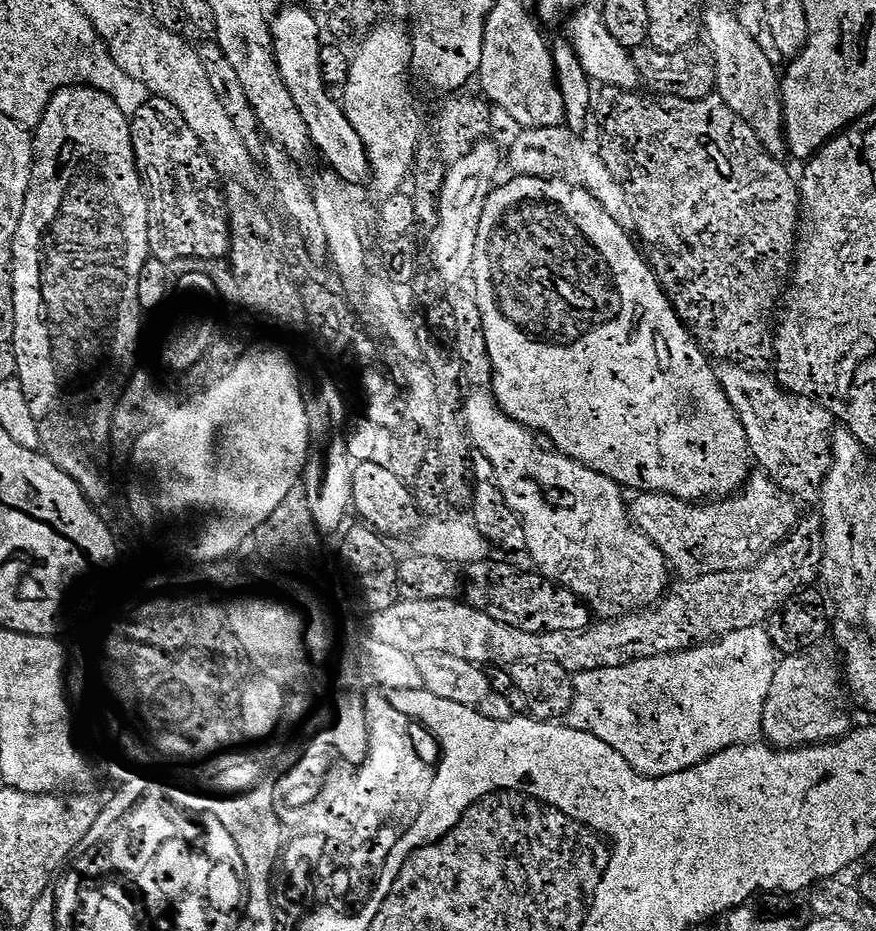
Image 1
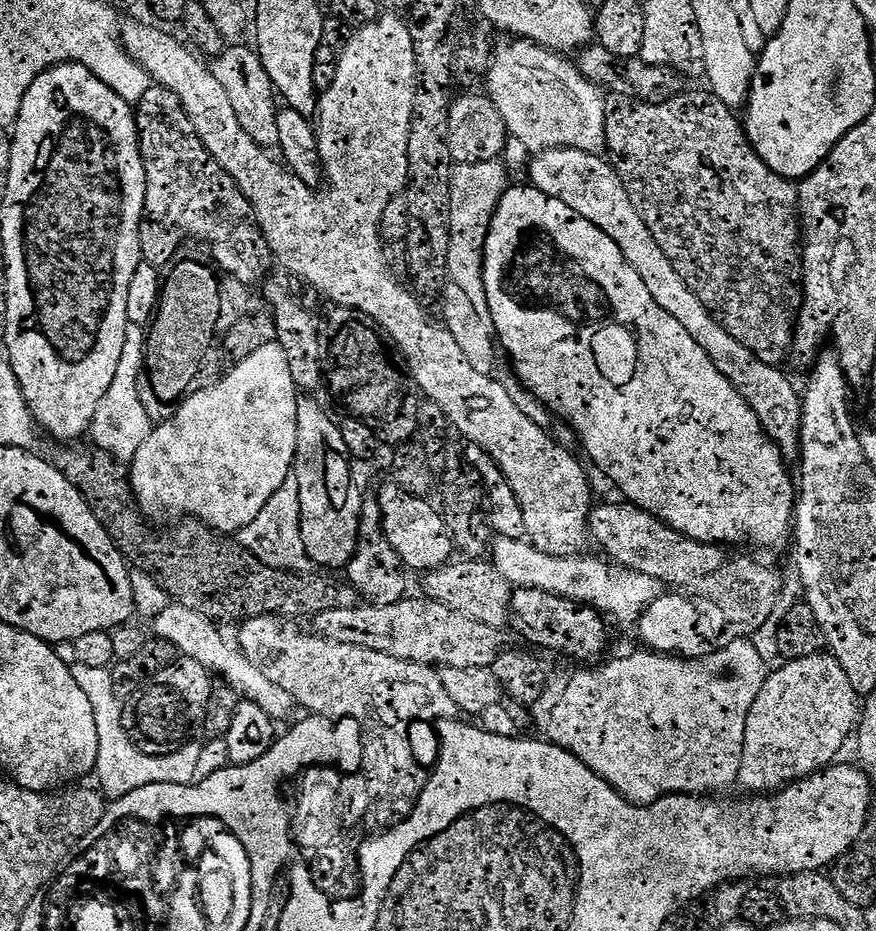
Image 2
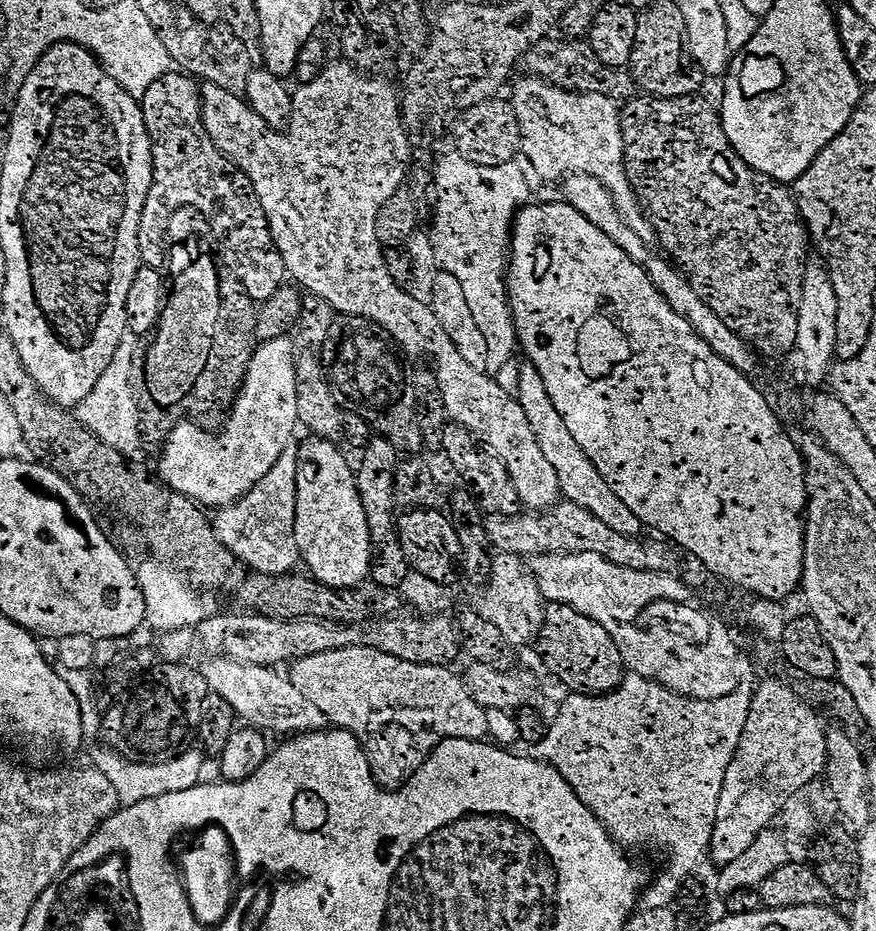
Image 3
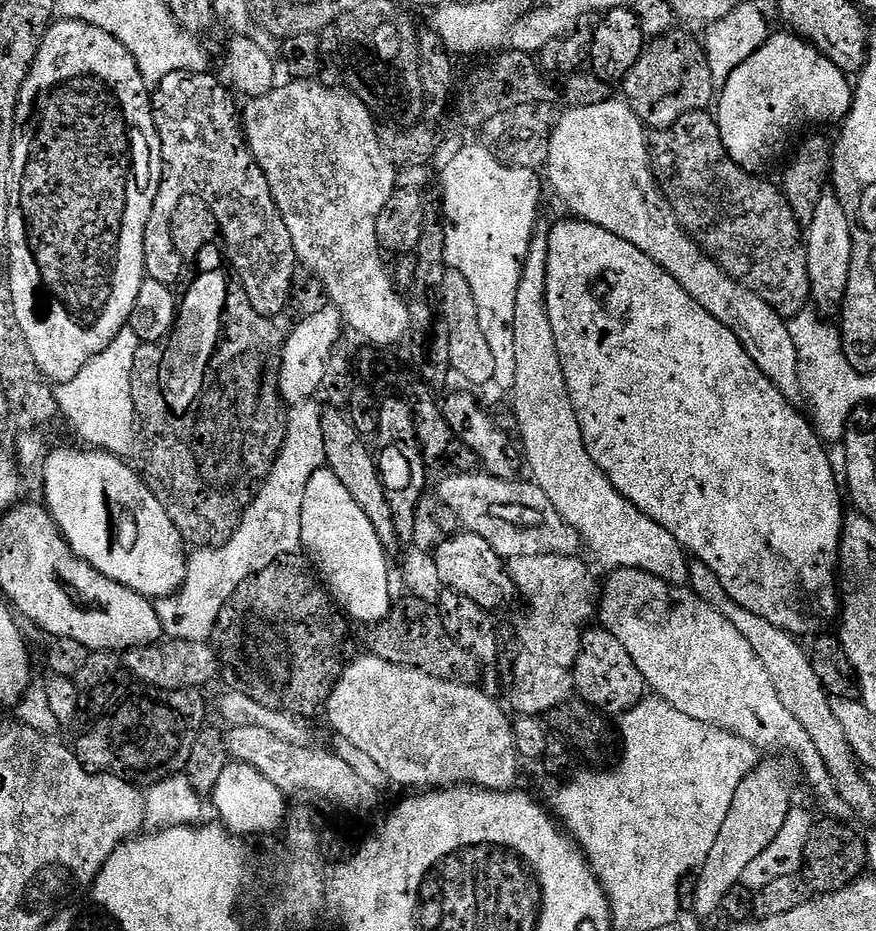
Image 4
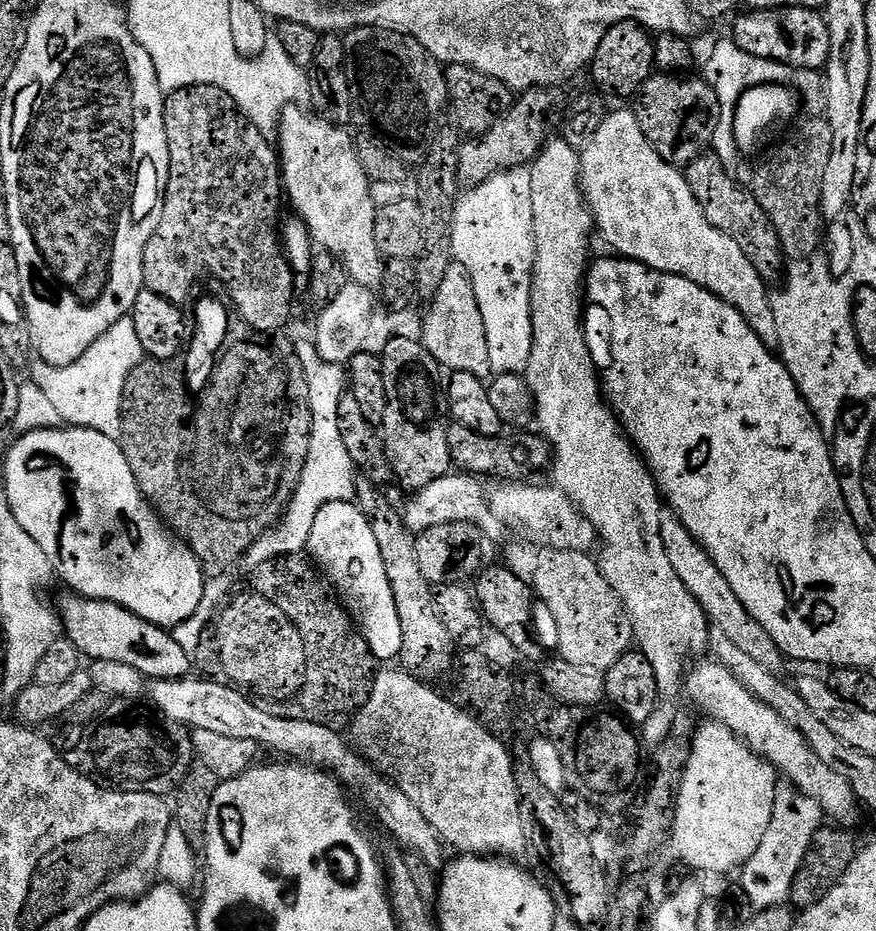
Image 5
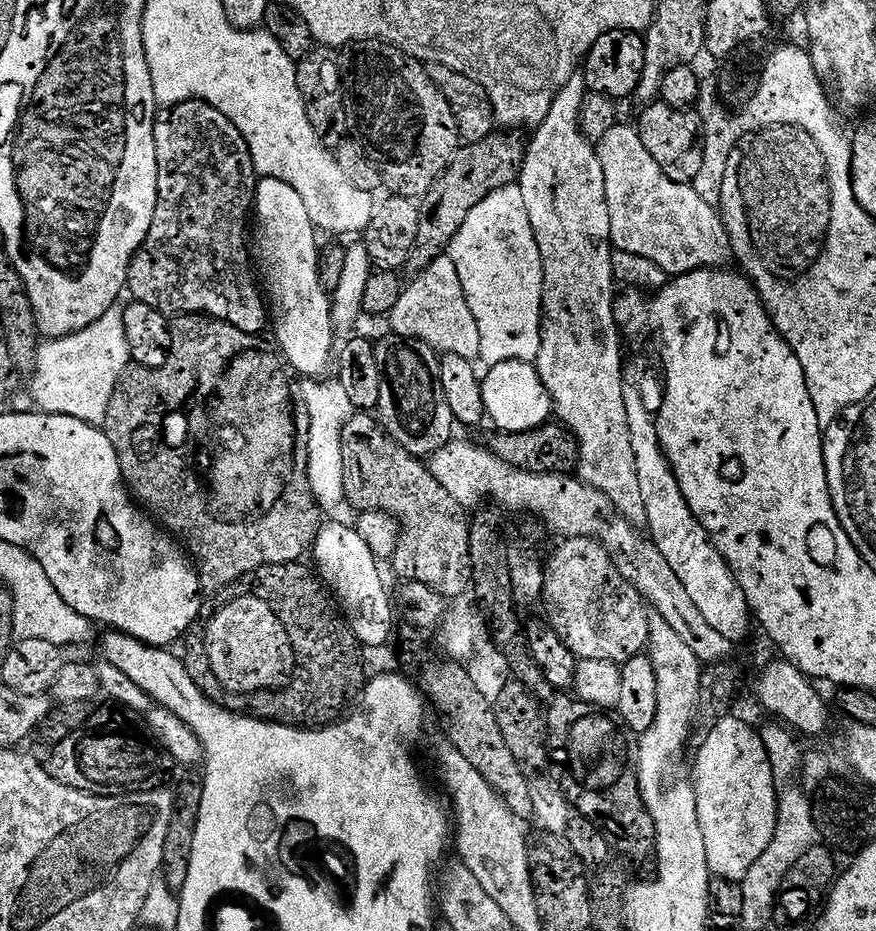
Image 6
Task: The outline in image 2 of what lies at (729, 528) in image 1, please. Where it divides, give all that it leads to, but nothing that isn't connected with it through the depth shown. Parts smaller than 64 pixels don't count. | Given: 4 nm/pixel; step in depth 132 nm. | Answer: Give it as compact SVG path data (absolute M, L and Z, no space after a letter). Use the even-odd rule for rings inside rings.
M619 503L593 507L590 517L591 539L596 539L619 567L650 575L670 588L688 588L707 580L727 563L728 554L721 545L690 539L637 504Z

